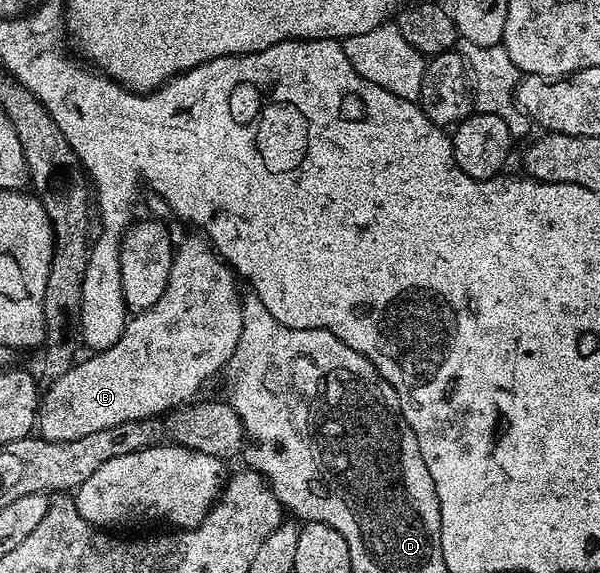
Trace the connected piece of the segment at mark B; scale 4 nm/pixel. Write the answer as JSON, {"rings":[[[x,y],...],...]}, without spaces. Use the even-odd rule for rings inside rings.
{"rings":[[[202,235],[195,236],[185,238],[180,245],[178,242],[161,299],[157,299],[153,307],[134,314],[130,318],[132,321],[122,326],[113,347],[87,355],[91,357],[75,363],[42,394],[37,418],[38,436],[47,441],[85,439],[85,435],[93,435],[93,431],[105,431],[105,427],[117,427],[117,423],[157,417],[178,409],[196,400],[200,396],[199,388],[231,360],[237,339],[241,339],[243,322],[240,282],[231,266],[212,249],[211,242]]]}

